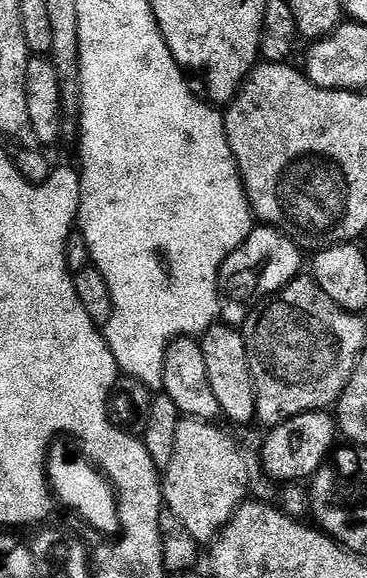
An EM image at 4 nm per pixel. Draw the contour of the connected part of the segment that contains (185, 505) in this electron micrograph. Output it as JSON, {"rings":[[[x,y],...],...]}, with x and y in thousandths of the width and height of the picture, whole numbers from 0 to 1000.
{"rings":[[[510,721],[493,723],[485,735],[485,758],[474,770],[474,798],[463,798],[463,804],[444,817],[441,841],[447,846],[447,869],[455,882],[474,888],[474,894],[485,894],[485,901],[496,901],[496,908],[507,908],[507,915],[518,915],[518,922],[531,929],[548,943],[567,943],[586,934],[589,927],[599,924],[605,913],[632,900],[632,893],[643,889],[643,882],[654,879],[657,870],[668,869],[676,849],[676,801],[665,796],[665,787],[654,782],[654,773],[608,746],[605,740],[589,739],[586,730],[561,725],[515,725]]]}

